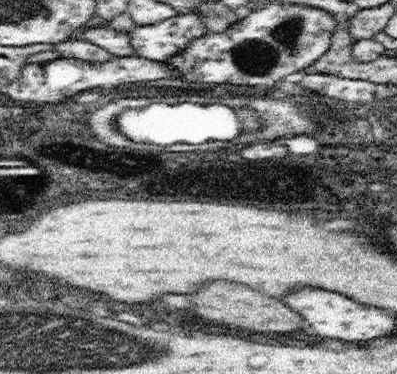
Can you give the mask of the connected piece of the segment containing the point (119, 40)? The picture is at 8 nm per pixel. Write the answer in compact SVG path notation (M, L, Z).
M110 26L89 27L81 34L81 38L101 46L104 50L111 52L114 57L138 55L131 46L129 31L117 31Z

